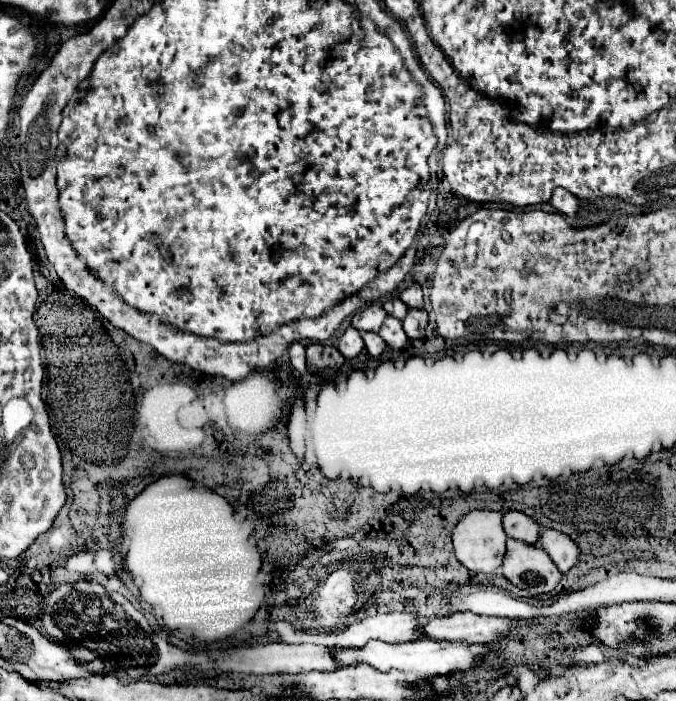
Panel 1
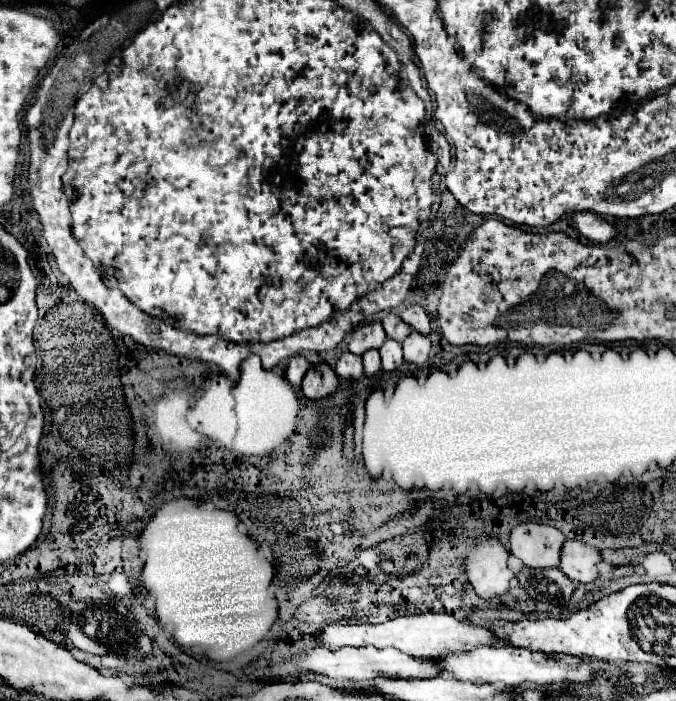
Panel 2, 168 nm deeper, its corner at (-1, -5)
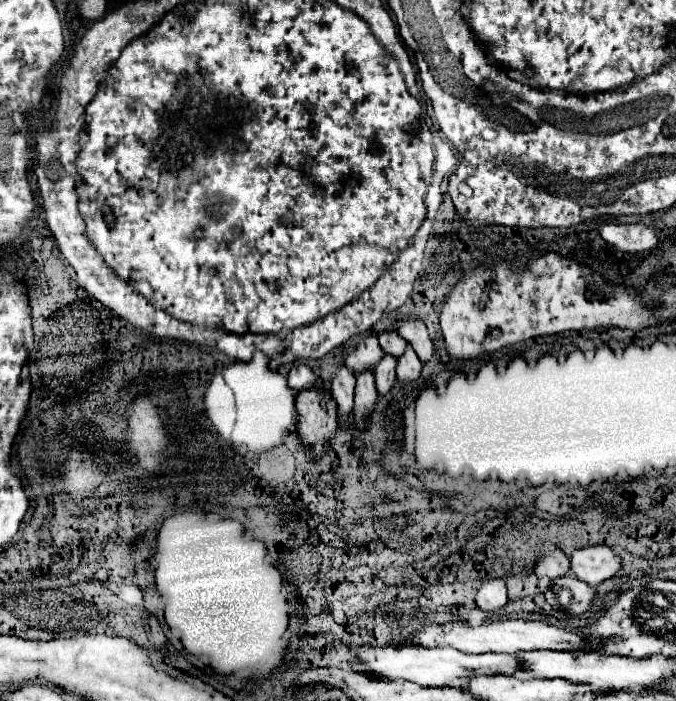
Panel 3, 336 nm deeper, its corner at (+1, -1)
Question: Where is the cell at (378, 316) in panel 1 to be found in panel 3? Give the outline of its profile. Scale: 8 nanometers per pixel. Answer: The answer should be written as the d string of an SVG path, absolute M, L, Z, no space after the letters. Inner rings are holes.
M364 335L358 341L356 349L346 355L344 363L354 373L360 373L362 369L374 369L374 365L380 361L380 357L384 357L384 351L380 349L380 343L378 343L376 335Z

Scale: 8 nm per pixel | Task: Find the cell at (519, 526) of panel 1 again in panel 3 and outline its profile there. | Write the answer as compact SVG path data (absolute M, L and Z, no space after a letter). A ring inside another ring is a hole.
M554 549L552 553L544 553L544 557L536 557L534 573L538 577L558 579L562 575L568 575L568 571L570 571L570 561L560 549Z

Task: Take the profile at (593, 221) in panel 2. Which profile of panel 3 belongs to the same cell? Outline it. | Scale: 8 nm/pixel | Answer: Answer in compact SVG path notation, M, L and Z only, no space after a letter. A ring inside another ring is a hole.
M604 223L598 227L600 237L612 245L618 251L626 253L642 253L648 249L654 249L658 243L656 233L646 227L646 225L614 225L614 223Z

